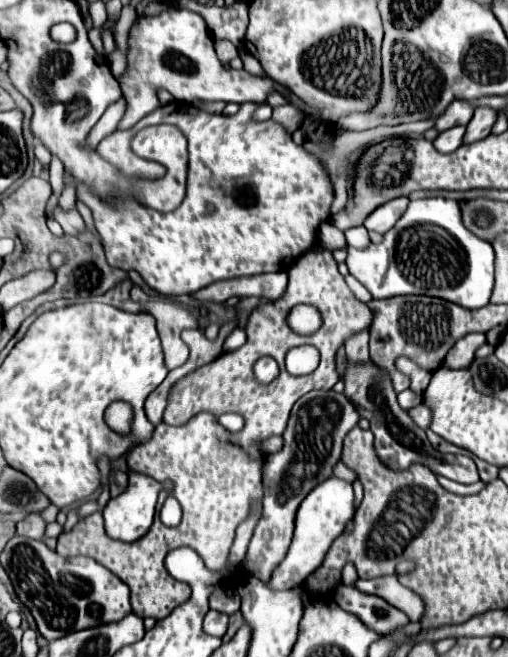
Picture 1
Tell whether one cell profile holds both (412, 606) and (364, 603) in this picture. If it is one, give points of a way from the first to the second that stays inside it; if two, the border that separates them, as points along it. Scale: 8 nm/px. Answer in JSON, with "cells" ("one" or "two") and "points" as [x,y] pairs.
{"cells":"two","points":[[355,587],[361,592],[380,596],[391,606],[401,609],[409,617],[410,621]]}

